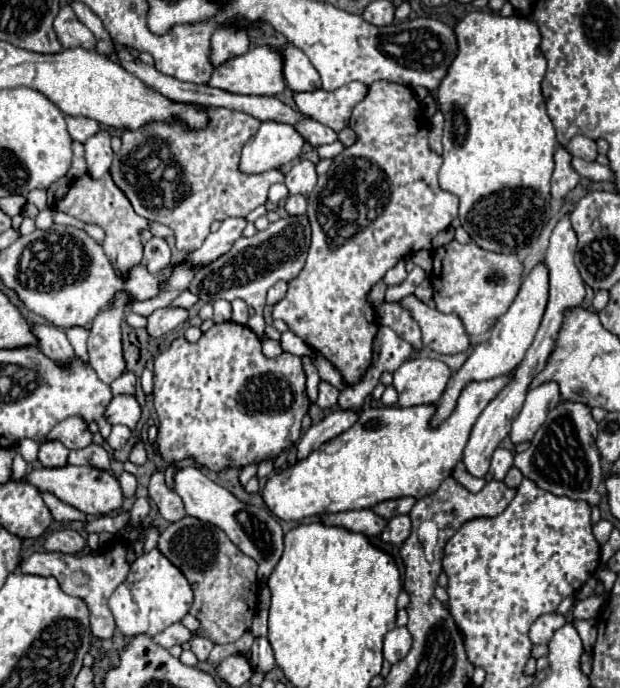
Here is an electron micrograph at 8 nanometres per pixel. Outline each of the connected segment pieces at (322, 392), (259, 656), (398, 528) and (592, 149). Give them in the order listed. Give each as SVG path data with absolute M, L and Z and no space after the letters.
M321 380L319 382L319 396L317 396L317 406L321 408L331 408L337 404L337 396L339 396L339 390L335 386L331 386L329 382Z
M263 636L255 638L251 652L249 652L249 662L251 662L253 670L259 670L259 672L269 672L275 666L273 648L267 638L263 638Z
M403 514L403 516L393 516L387 524L387 528L383 530L381 534L381 540L383 542L389 542L389 544L401 544L411 532L411 520Z
M573 136L571 142L567 144L567 150L575 156L575 158L581 158L581 160L587 160L587 162L593 162L597 158L597 146L595 146L595 140L587 138L587 136Z

